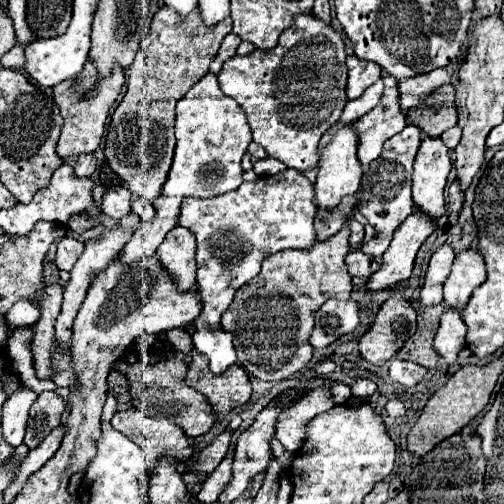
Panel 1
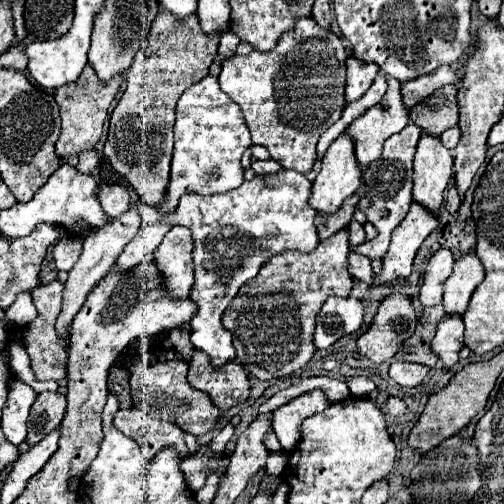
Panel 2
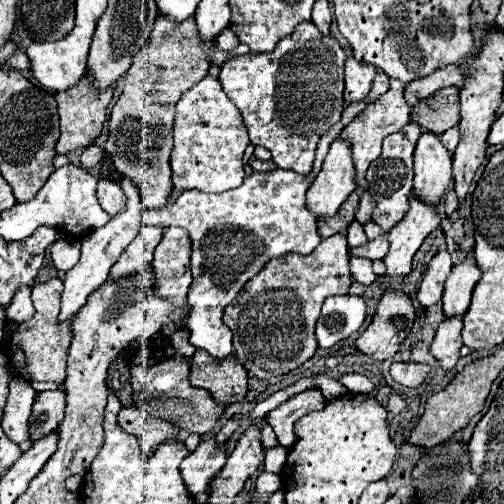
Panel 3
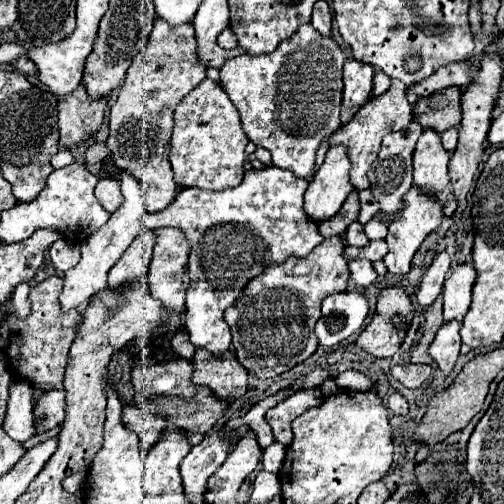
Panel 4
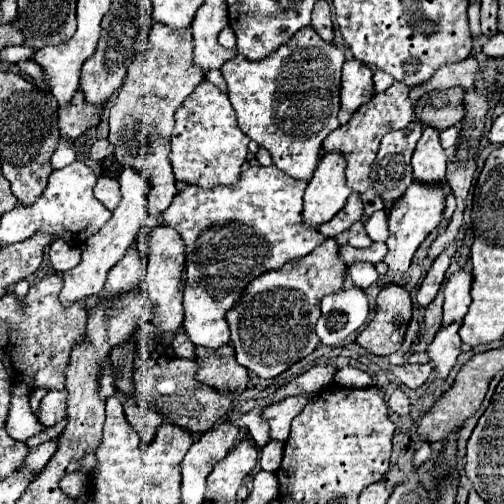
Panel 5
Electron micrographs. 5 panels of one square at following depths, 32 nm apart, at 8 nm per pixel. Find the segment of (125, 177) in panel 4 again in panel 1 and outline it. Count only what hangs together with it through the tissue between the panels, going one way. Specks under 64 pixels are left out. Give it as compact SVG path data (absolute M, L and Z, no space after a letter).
M134 210L128 212L126 216L122 216L122 218L118 220L118 224L116 224L114 228L106 228L106 230L100 234L100 238L88 240L88 242L84 244L84 254L78 258L78 262L76 262L74 268L70 270L70 280L68 280L68 284L66 284L66 288L64 288L62 312L60 312L58 320L56 320L56 342L58 342L58 346L60 346L60 350L54 354L54 370L58 372L58 376L54 378L56 386L72 388L72 386L76 384L76 382L74 382L74 372L72 372L72 366L70 366L70 336L72 336L72 330L70 330L70 328L72 328L72 322L74 322L74 318L76 318L76 314L78 314L78 310L80 310L86 294L88 294L88 288L90 288L92 282L94 282L94 278L96 278L98 274L102 274L102 272L120 256L124 244L128 244L128 240L136 234L136 228L138 228L138 226L140 226L138 214L136 214Z

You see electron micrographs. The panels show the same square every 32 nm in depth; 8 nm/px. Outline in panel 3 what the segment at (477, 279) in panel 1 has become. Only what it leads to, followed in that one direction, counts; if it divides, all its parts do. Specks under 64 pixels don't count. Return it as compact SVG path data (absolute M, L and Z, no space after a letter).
M468 258L452 268L452 274L446 278L444 284L444 316L446 318L460 318L468 312L470 294L480 280L480 270L476 268L474 258Z

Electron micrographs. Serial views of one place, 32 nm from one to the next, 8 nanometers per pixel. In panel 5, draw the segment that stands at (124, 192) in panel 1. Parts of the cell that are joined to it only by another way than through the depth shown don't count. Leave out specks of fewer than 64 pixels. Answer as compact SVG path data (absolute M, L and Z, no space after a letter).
M100 176L94 188L94 196L108 208L114 210L120 202L120 188L118 188L118 180L110 178L110 176Z

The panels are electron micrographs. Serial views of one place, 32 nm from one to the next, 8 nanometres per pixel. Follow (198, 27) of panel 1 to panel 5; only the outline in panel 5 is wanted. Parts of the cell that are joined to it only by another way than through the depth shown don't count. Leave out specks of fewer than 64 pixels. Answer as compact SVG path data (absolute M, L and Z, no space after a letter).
M154 24L148 48L140 52L128 66L124 84L116 96L116 104L110 110L108 140L114 144L116 160L122 166L132 164L134 168L140 168L140 172L152 180L152 188L148 192L148 216L152 218L160 218L168 210L172 196L178 192L174 188L176 180L168 160L174 112L180 108L184 98L194 92L202 78L202 72L192 66L190 28L184 32L172 32L172 28L164 28L164 24Z

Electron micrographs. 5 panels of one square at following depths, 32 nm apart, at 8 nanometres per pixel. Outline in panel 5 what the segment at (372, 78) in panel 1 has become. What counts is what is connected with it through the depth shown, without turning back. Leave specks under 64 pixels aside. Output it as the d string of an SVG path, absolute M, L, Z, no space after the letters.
M348 60L342 66L340 108L346 112L356 112L362 104L370 102L372 96L374 96L372 68L360 60Z

